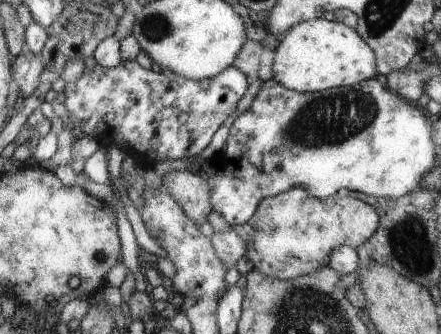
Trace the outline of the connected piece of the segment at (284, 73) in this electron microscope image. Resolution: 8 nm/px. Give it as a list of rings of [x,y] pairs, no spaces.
[[[325,18],[303,20],[277,37],[271,65],[277,83],[302,94],[337,87],[355,86],[361,81],[379,77],[376,52],[361,39],[356,29]]]

